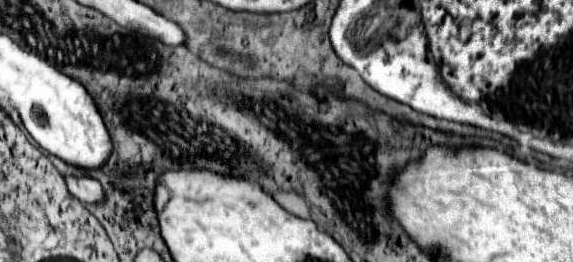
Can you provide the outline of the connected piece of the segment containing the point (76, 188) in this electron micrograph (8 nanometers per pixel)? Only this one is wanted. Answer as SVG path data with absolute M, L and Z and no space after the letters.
M65 176L65 182L67 182L67 190L83 204L99 202L103 198L101 184L89 176Z

